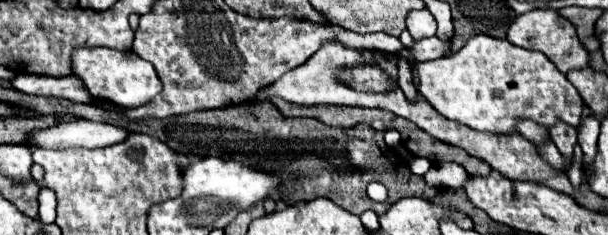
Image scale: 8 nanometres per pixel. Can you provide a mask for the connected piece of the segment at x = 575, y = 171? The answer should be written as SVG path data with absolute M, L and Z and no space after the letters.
M577 143L574 146L573 163L570 169L567 171L567 176L575 188L584 182L582 172L582 158L583 152L580 145Z

